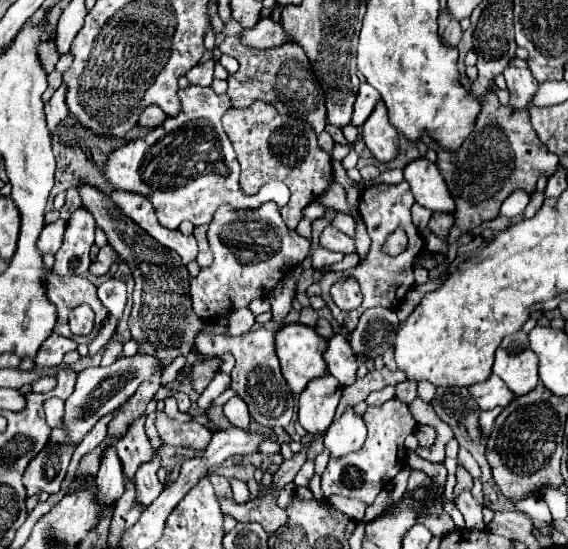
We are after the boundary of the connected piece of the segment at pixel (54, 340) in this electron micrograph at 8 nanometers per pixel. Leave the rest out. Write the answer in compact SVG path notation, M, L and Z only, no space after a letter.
M52 334L40 346L40 350L36 354L36 366L58 366L58 364L62 364L64 354L70 350L76 350L76 346L78 344L72 338Z

